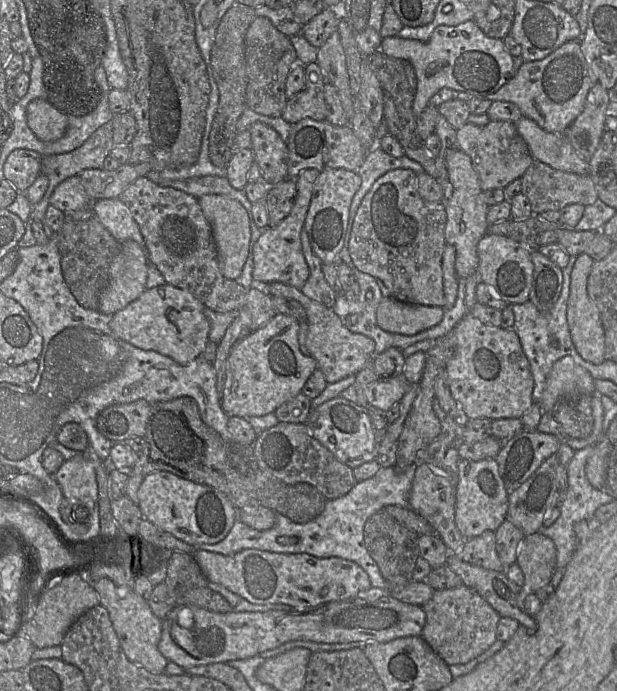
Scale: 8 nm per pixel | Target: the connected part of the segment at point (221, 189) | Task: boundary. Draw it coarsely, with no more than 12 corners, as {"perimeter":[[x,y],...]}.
{"perimeter":[[159,171],[146,176],[199,199],[220,194],[237,200],[252,218],[252,203],[244,190],[226,177],[202,176],[165,180]]}

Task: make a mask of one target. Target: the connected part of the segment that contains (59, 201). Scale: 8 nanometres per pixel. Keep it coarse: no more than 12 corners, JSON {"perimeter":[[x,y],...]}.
{"perimeter":[[79,176],[58,185],[49,205],[65,213],[87,207]]}

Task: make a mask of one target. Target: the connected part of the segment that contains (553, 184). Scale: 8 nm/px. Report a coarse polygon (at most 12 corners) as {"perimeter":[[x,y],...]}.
{"perimeter":[[533,160],[520,180],[533,215],[599,199],[589,174]]}

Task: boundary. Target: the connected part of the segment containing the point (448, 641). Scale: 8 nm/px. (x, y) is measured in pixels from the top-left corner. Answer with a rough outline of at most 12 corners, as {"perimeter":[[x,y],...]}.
{"perimeter":[[470,587],[435,591],[421,637],[449,666],[497,640],[501,616]]}

